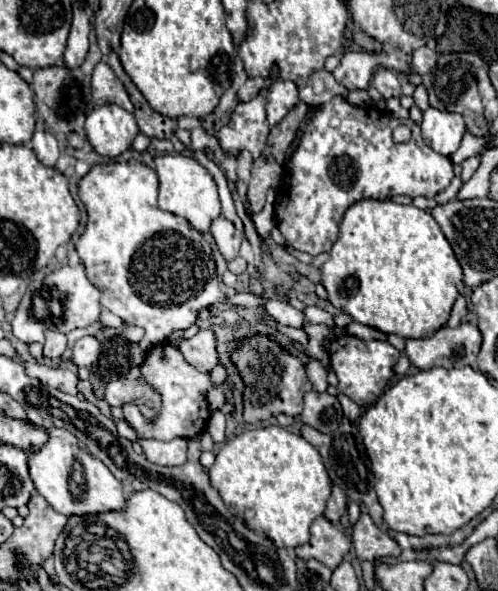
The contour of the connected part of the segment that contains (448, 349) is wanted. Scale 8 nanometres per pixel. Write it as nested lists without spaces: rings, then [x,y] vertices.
[[[463,321],[455,329],[443,327],[433,337],[427,337],[427,339],[405,339],[405,355],[409,357],[411,365],[415,365],[417,369],[433,369],[433,367],[453,369],[453,367],[465,367],[465,365],[477,369],[479,347],[481,347],[481,333],[477,325],[467,321]]]

